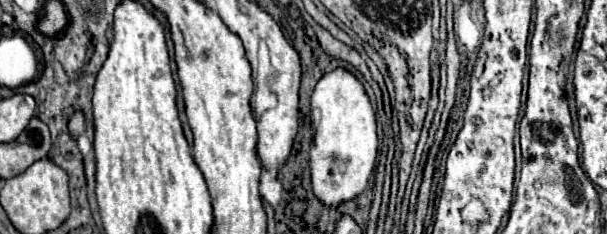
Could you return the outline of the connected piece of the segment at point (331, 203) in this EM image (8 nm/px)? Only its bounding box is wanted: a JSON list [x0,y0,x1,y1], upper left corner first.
[310,69,378,207]

